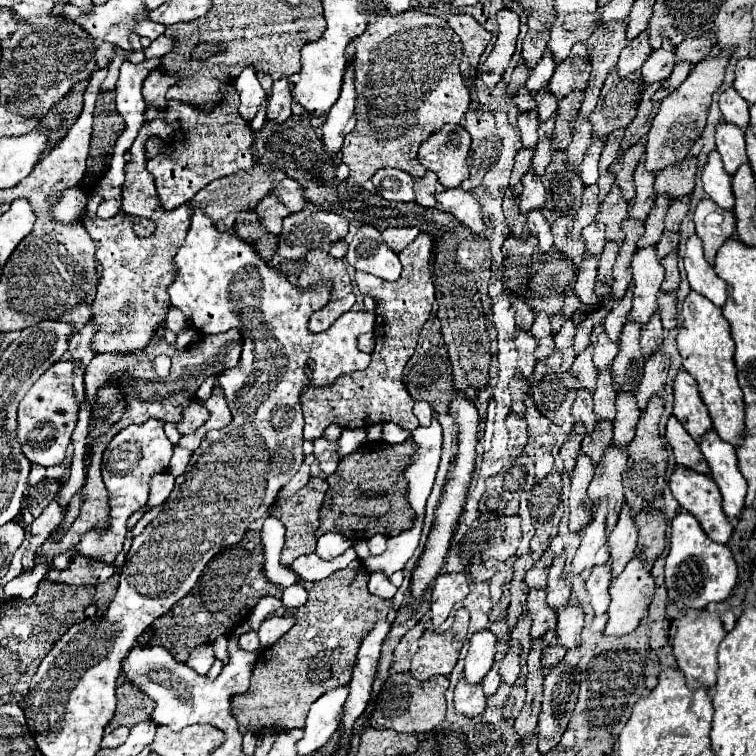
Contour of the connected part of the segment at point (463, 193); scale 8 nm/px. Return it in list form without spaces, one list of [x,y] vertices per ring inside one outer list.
[[[460,186],[452,190],[442,190],[440,194],[436,194],[436,200],[440,210],[454,214],[472,232],[482,234],[486,230],[486,224],[482,218],[482,206],[470,190],[464,190]]]

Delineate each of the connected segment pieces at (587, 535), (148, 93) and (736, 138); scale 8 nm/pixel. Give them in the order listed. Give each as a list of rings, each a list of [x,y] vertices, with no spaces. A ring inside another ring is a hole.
[[[606,498],[598,502],[594,508],[590,524],[582,530],[582,544],[574,556],[572,562],[572,572],[578,574],[590,566],[606,564],[610,558],[610,544],[608,544],[608,534],[606,534]]]
[[[156,68],[148,74],[148,78],[144,80],[144,88],[142,88],[142,94],[144,94],[144,102],[146,102],[146,108],[152,106],[156,110],[166,110],[166,90],[170,86],[176,84],[176,74],[170,74],[166,68]]]
[[[720,122],[716,126],[716,146],[718,146],[718,152],[724,160],[724,168],[730,176],[734,176],[742,164],[748,164],[744,132],[738,126],[730,126],[728,122]]]

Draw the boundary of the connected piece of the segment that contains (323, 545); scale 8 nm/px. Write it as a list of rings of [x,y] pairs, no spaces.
[[[326,532],[318,538],[318,546],[316,546],[316,554],[322,560],[332,560],[336,556],[340,556],[352,545],[352,541],[338,534],[338,532]]]

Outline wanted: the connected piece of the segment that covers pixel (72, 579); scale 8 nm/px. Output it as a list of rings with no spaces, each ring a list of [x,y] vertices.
[[[76,558],[76,562],[72,562],[72,566],[64,572],[54,570],[52,574],[48,574],[48,580],[54,582],[66,582],[72,586],[96,586],[106,582],[112,574],[116,572],[114,566],[104,566],[104,562],[88,562],[86,558]]]

